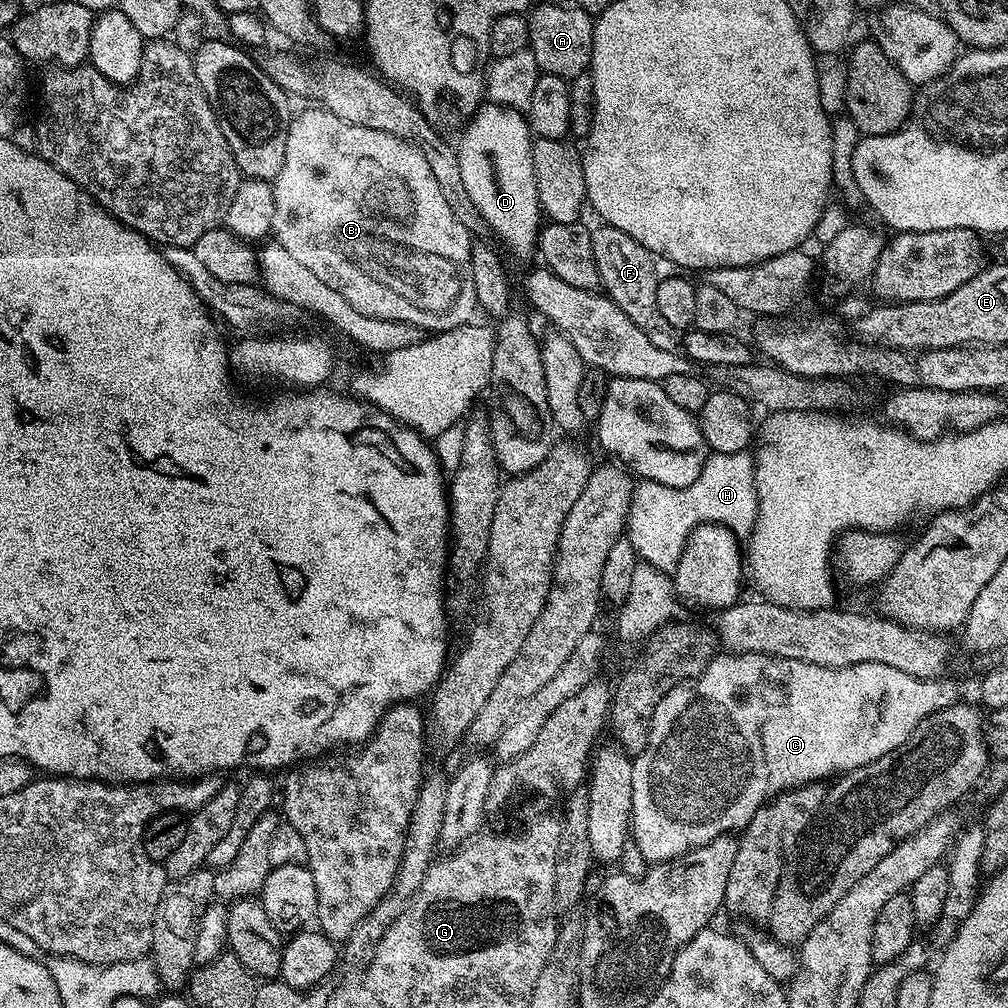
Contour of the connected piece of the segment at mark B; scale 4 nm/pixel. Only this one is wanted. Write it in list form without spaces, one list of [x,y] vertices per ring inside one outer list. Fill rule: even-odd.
[[[312,106],[305,112],[297,111],[288,123],[286,134],[286,162],[282,162],[282,170],[276,176],[272,189],[274,190],[274,222],[272,232],[275,243],[281,244],[291,256],[306,270],[312,271],[317,278],[322,278],[326,286],[338,290],[358,314],[366,314],[374,318],[390,320],[397,325],[417,324],[425,328],[425,333],[435,334],[445,332],[469,323],[472,315],[477,315],[478,305],[474,288],[474,274],[472,273],[472,245],[473,233],[469,232],[458,218],[454,218],[454,210],[450,210],[450,202],[446,202],[446,194],[442,194],[442,186],[438,186],[438,178],[434,178],[434,170],[430,170],[430,162],[415,144],[400,140],[397,136],[386,134],[382,130],[374,130],[370,126],[351,124],[338,118],[323,106]]]

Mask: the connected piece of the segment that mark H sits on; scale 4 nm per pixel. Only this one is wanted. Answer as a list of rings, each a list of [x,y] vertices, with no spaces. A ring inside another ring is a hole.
[[[751,451],[734,454],[712,452],[702,474],[685,488],[671,488],[653,480],[635,485],[628,511],[626,535],[637,557],[664,573],[671,573],[684,549],[688,535],[700,524],[724,524],[738,538],[748,538],[756,524],[756,462]]]

